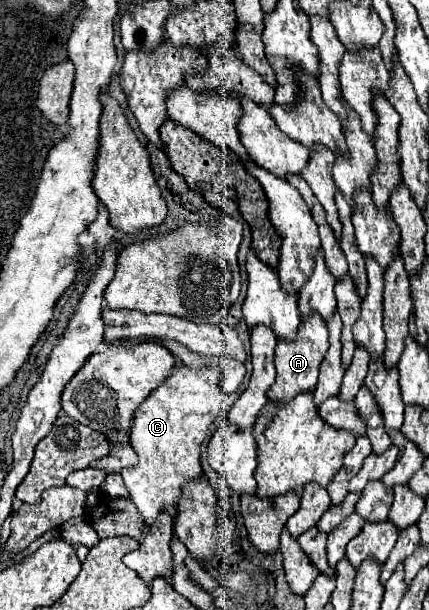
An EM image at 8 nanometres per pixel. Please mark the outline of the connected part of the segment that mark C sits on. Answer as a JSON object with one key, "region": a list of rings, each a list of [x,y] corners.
{"region":[[[177,364],[171,372],[171,376],[153,390],[147,400],[141,404],[141,410],[135,412],[133,420],[133,436],[131,446],[139,456],[137,468],[129,468],[129,472],[123,472],[123,482],[131,494],[133,504],[139,508],[145,524],[153,524],[161,512],[175,512],[179,506],[181,490],[189,480],[197,480],[203,476],[201,468],[201,442],[207,436],[209,424],[229,408],[229,396],[221,388],[221,370],[215,366],[193,370],[185,368],[183,364]]]}

